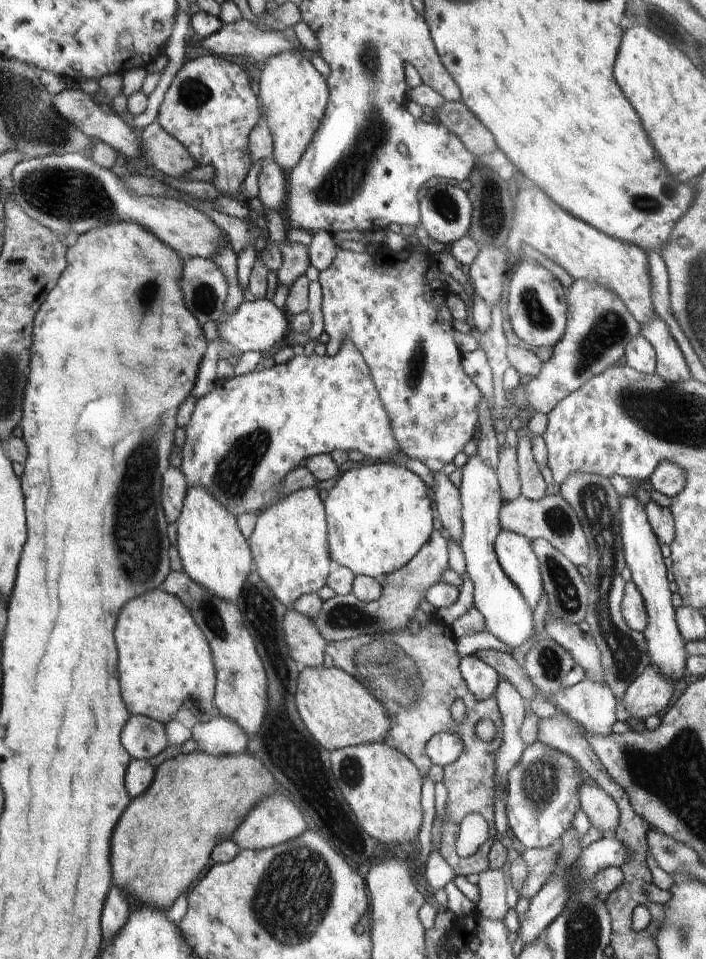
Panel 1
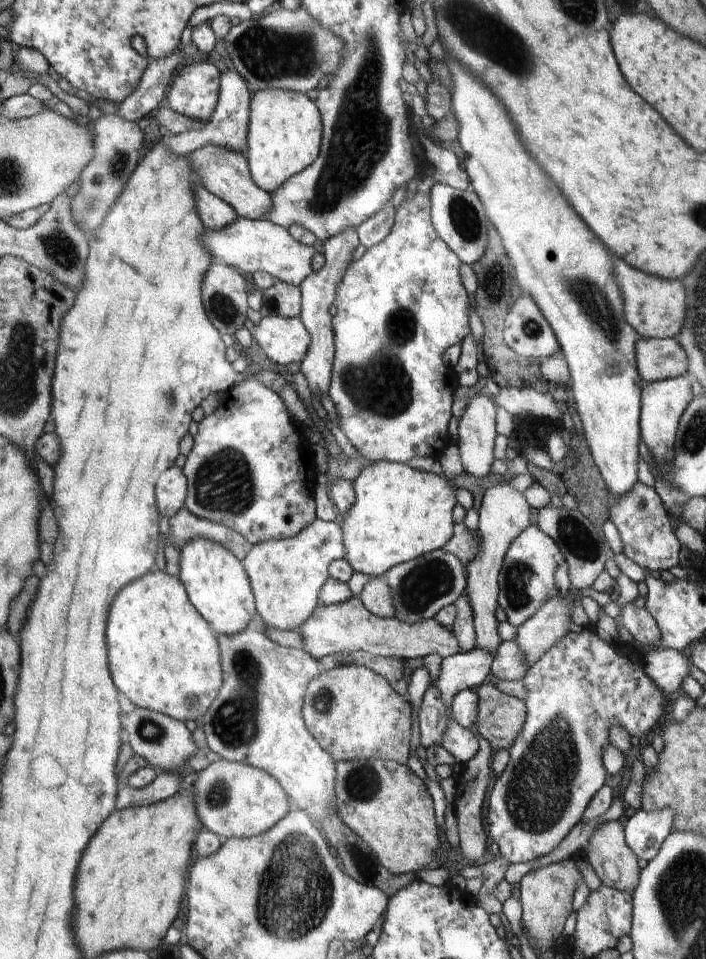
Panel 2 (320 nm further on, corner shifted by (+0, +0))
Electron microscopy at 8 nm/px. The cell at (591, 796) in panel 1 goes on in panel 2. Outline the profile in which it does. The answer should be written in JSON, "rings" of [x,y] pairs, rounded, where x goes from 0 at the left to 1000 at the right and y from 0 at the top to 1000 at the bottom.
{"rings":[[[861,856],[851,859],[836,873],[833,882],[826,889],[839,901],[853,923],[887,930],[898,930],[905,921],[907,903],[902,900],[902,893],[895,888],[885,877],[882,861],[874,856]]]}

